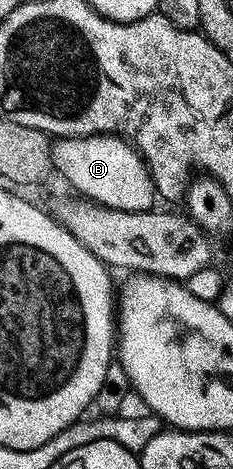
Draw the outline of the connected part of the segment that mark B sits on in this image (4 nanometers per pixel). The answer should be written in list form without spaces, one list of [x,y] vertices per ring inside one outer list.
[[[99,133],[97,137],[66,137],[57,140],[52,146],[52,164],[55,172],[61,173],[81,198],[95,201],[97,205],[104,205],[108,209],[122,209],[124,211],[140,211],[153,208],[156,192],[148,166],[135,148],[125,138],[110,133]]]

